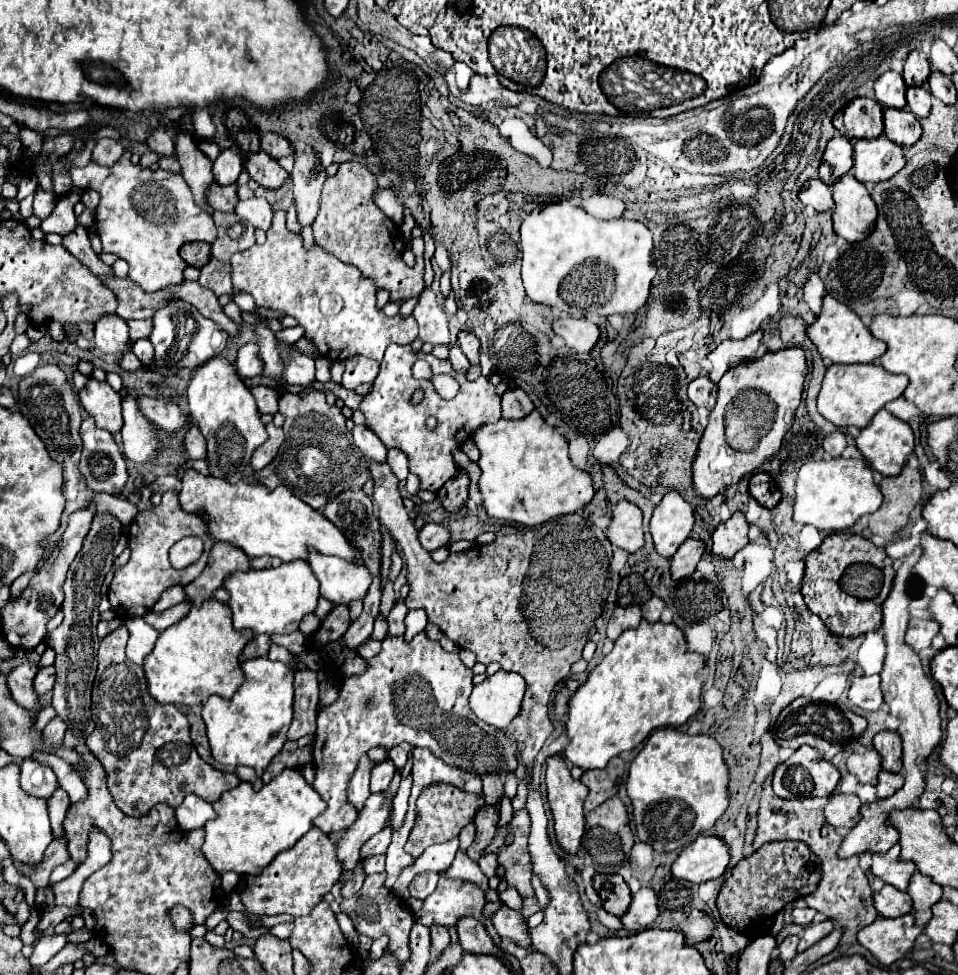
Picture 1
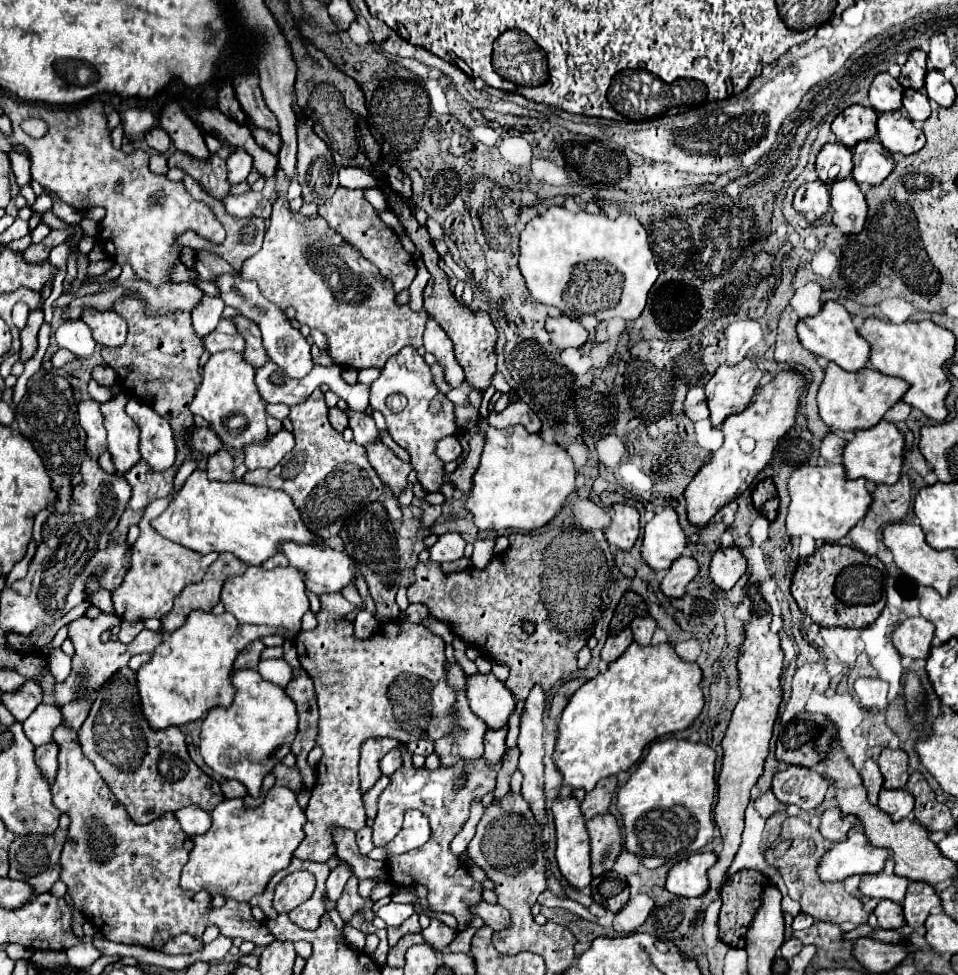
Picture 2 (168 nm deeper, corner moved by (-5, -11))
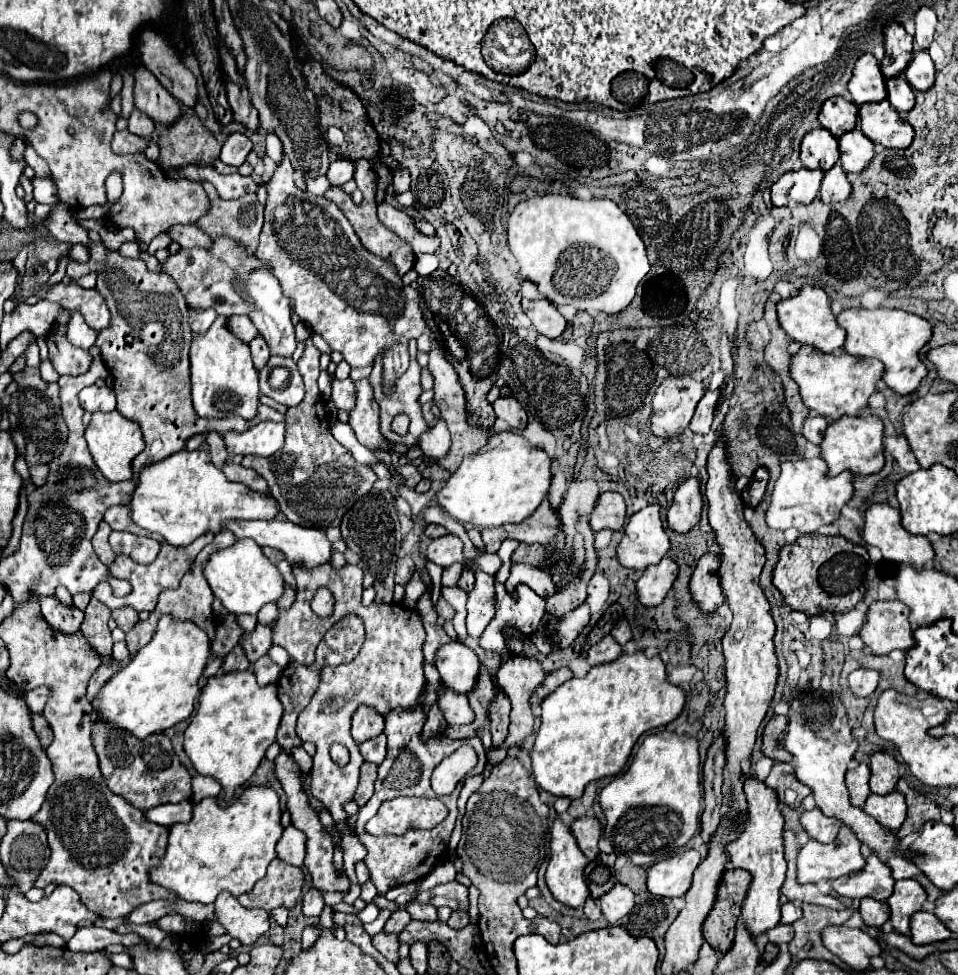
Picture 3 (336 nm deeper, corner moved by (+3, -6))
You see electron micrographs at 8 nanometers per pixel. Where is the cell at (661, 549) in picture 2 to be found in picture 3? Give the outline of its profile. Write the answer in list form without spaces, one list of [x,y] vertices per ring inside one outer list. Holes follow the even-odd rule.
[[[652,504],[632,514],[624,538],[618,544],[618,560],[632,570],[644,570],[650,564],[658,564],[670,550],[670,538],[662,528],[660,506]]]

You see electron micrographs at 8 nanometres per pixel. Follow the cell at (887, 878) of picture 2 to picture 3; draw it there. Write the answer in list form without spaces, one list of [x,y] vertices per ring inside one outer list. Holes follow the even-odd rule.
[[[872,854],[860,872],[836,878],[832,882],[832,888],[840,896],[848,898],[872,896],[876,900],[888,900],[894,890],[894,878],[892,870],[886,864],[882,864],[876,854]],[[872,892],[890,892],[890,894],[872,894]]]

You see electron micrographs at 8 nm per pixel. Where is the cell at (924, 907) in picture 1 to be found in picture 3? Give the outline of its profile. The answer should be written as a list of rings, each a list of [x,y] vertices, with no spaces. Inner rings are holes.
[[[898,880],[892,894],[892,916],[890,922],[900,934],[910,934],[910,918],[914,912],[922,910],[926,902],[926,890],[916,880]]]

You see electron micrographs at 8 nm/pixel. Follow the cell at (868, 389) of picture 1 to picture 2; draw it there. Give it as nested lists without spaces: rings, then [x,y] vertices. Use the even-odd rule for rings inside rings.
[[[828,363],[824,369],[824,381],[818,389],[818,411],[822,421],[832,429],[832,431],[856,431],[856,429],[870,429],[874,427],[884,413],[902,399],[902,395],[908,391],[908,383],[900,377],[890,377],[884,375],[876,369],[864,367],[856,373],[848,373],[836,363]]]

